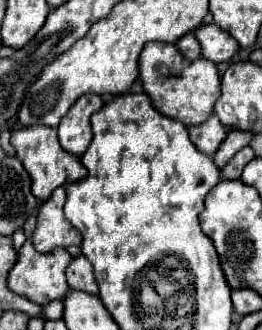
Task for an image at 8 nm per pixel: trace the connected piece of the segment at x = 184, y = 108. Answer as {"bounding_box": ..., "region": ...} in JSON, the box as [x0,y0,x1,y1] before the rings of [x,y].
{"bounding_box":[138,42,220,126],"region":[[[148,42],[140,54],[138,70],[140,70],[144,92],[150,96],[154,108],[160,114],[176,118],[186,126],[200,124],[212,114],[214,102],[220,92],[220,78],[218,78],[218,70],[214,62],[206,58],[198,58],[190,62],[182,58],[182,54],[178,52],[174,44]]]}

